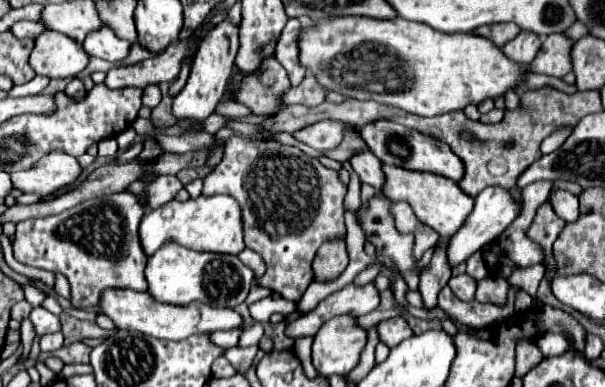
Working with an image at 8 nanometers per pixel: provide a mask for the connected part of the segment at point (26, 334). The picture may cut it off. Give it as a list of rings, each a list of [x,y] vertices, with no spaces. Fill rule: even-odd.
[[[23,321],[21,323],[21,341],[23,341],[23,353],[19,359],[19,362],[28,358],[31,350],[31,343],[35,339],[35,333],[33,333],[33,327],[31,327],[31,321]]]

